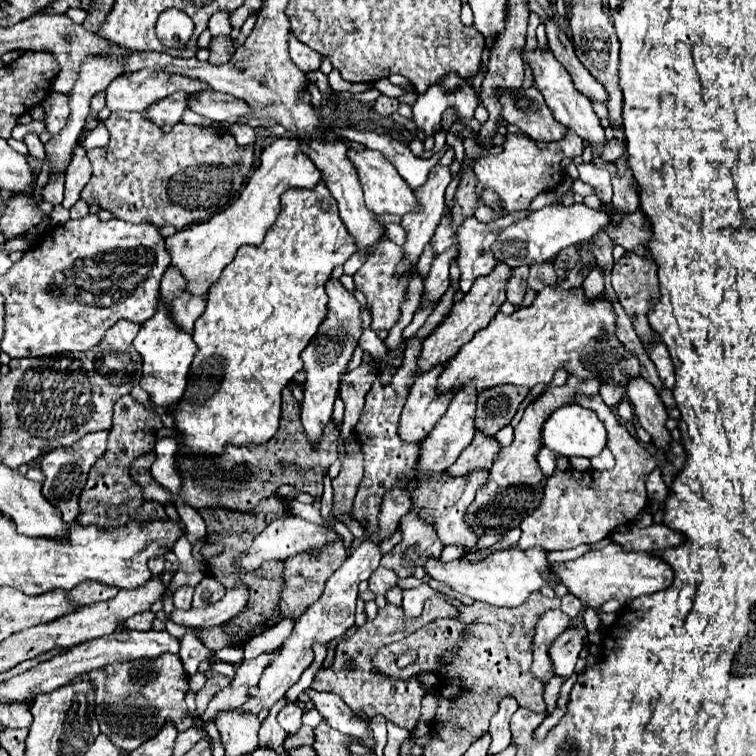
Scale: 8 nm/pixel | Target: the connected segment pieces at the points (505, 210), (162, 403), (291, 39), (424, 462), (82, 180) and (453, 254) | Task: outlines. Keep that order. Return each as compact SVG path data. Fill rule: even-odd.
M568 131L566 137L562 141L550 143L550 151L538 149L534 145L532 139L524 137L524 135L506 135L504 141L504 151L500 155L492 155L492 157L482 157L476 165L474 165L474 173L476 173L476 213L474 219L480 223L490 223L496 221L512 211L520 211L520 209L528 209L532 199L538 193L550 191L554 189L562 179L564 179L564 171L560 167L560 161L564 157L580 157L584 151L582 147L582 139L578 135L574 135L574 131ZM492 189L496 191L498 199L500 199L500 209L494 209L490 205L486 205L482 201L482 191Z
M160 305L160 311L148 323L142 323L140 333L134 339L136 351L142 355L142 381L140 387L150 395L150 401L166 411L174 411L178 403L184 397L186 391L186 381L188 381L188 369L196 353L196 343L192 341L190 335L180 331L172 319L168 319L168 309Z
M290 31L288 33L288 51L290 51L290 59L302 69L302 71L314 71L320 67L320 55L312 49L308 49L304 43L300 43L296 39L296 35Z
M468 383L464 389L460 389L452 403L448 405L448 411L444 413L444 417L436 423L434 431L428 433L428 437L422 443L422 455L420 455L420 465L418 465L418 475L428 473L430 471L444 471L448 469L458 457L460 453L468 447L468 443L472 441L472 435L476 433L474 427L474 415L476 415L476 401L478 401L478 391L474 387L474 383ZM460 393L460 395L458 395Z
M76 145L70 165L66 169L66 189L64 189L62 207L70 209L80 199L80 191L90 181L90 173L92 173L92 167L86 157L86 149L82 145Z
M452 245L450 249L446 249L444 253L440 253L436 257L436 261L432 263L432 269L424 281L424 289L426 289L424 307L428 307L432 301L438 301L446 293L446 289L450 287L448 269L456 259L458 259L458 245Z

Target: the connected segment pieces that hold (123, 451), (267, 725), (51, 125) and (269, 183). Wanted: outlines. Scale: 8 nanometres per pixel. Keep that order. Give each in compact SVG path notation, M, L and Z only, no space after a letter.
M124 395L124 399L118 399L114 407L114 425L108 437L108 451L92 465L88 481L80 493L80 515L76 517L78 525L82 527L96 525L98 529L114 529L130 521L136 523L168 521L164 505L156 501L146 501L142 497L142 487L130 475L130 465L138 457L154 451L156 431L160 427L162 419L156 411L144 409L140 403L132 399L132 395Z
M286 697L278 699L278 701L274 703L274 707L270 709L268 717L264 719L262 727L260 727L260 745L264 745L264 747L274 747L274 749L280 751L280 753L286 753L286 751L282 749L282 743L284 743L284 739L286 739L286 733L284 733L284 729L278 725L276 715L280 713L280 709L282 709L286 703L288 703Z
M50 91L48 99L44 99L44 103L42 103L42 107L46 111L44 123L46 123L46 129L50 135L58 135L66 127L66 121L70 115L68 101L70 101L68 93L56 93L56 91Z
M278 137L268 145L262 155L258 169L250 175L244 189L234 203L224 207L206 223L194 223L176 231L172 237L166 237L166 249L172 257L172 267L182 273L186 281L186 291L190 295L206 295L208 289L218 281L222 269L234 259L240 245L260 245L266 229L276 221L280 211L280 195L290 187L312 189L322 173L314 167L314 161L302 151L304 139L296 137Z

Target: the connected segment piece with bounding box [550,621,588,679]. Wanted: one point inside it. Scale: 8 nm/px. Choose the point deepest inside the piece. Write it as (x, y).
(564, 651)

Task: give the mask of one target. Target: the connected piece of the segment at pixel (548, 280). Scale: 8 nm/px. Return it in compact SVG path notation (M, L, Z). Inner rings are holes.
M536 263L530 267L528 287L534 291L540 291L548 285L556 285L556 271L552 263Z

